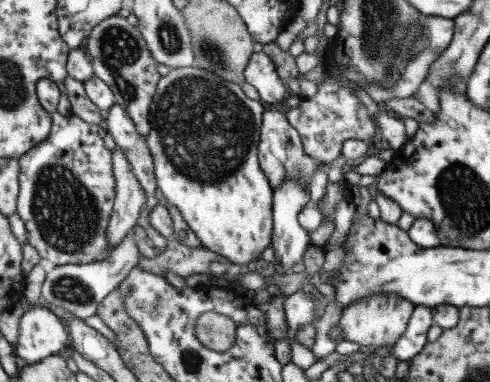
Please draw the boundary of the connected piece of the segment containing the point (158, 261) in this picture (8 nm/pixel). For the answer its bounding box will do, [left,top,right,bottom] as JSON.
[139,239,218,278]

